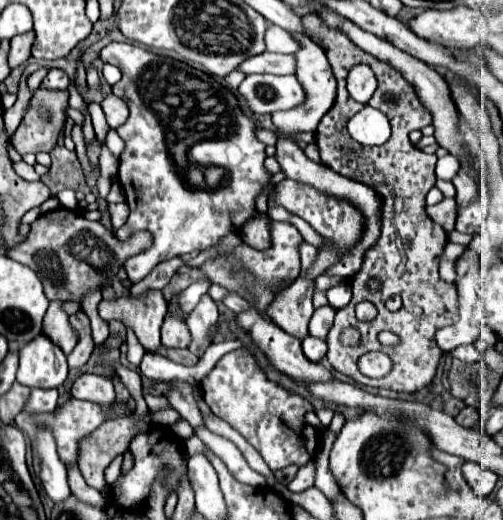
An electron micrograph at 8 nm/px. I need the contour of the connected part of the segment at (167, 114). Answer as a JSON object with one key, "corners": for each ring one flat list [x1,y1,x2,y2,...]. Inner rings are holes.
{"corners":[[128,42,108,44,100,52,100,60,106,64,116,64,120,68,122,80,118,84,124,84,122,94,130,108,130,116,126,124,118,128,118,136,126,142,126,148,120,156,118,180,124,188,126,202,130,206,130,216,128,216,128,222,120,230,116,230,116,238,126,242,140,230,150,232,154,238,148,250,134,254,124,262,128,280,136,284,144,280,160,262,170,260,178,254,188,254,192,250,210,248,228,232,236,232,236,228,242,228,246,220,256,216,254,200,270,180,270,174,264,170,266,146,254,138,256,126,248,116,242,114,236,96,230,90,226,90,222,84,218,84,214,78,210,78,206,72,194,70,192,66,172,58,152,54],[174,146,184,150,190,164,198,164,202,168,210,168,210,166,222,168,224,174,218,180,216,188,208,188,208,190,194,188,186,180,184,168,180,168,180,164,176,162]]}

